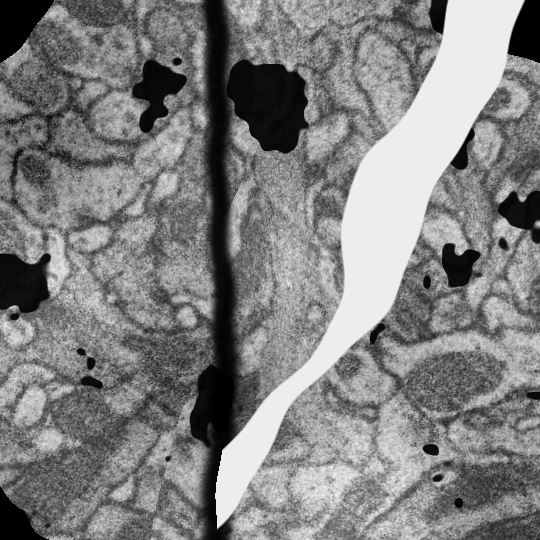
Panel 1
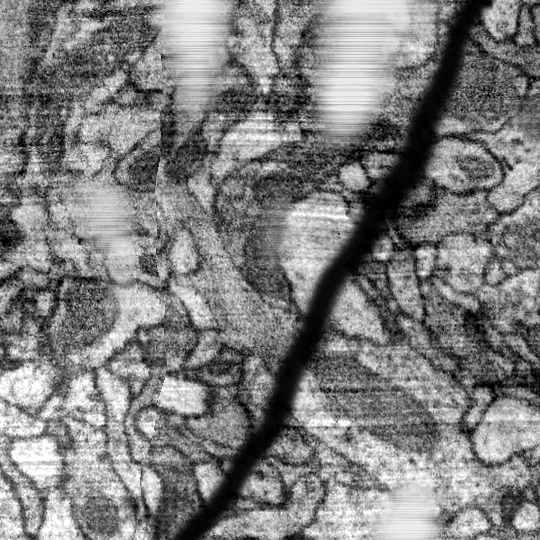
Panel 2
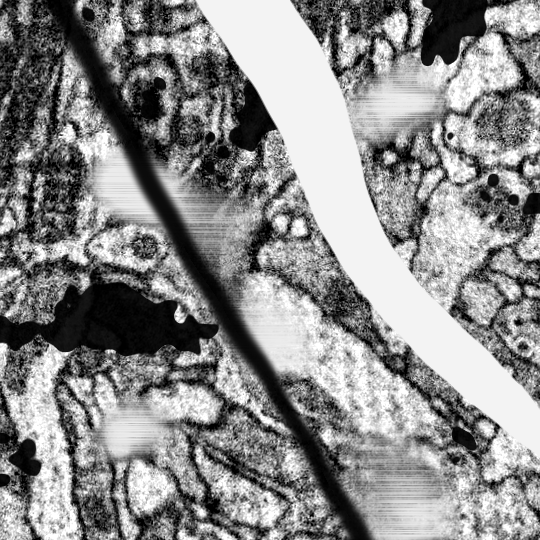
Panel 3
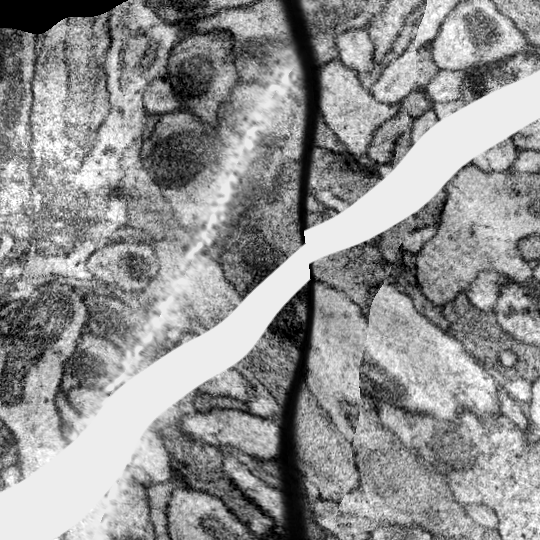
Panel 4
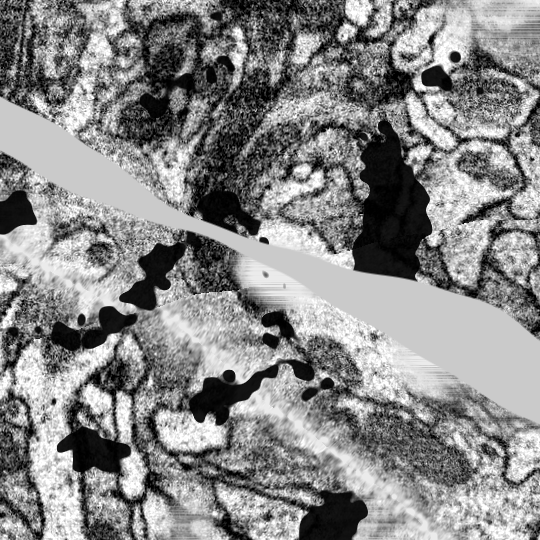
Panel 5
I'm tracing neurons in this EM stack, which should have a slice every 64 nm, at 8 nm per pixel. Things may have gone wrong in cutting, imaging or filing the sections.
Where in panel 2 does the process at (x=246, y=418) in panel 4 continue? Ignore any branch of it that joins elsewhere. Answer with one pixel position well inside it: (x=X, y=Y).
(x=173, y=393)

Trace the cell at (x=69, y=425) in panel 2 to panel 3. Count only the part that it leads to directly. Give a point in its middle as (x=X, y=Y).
(x=94, y=472)

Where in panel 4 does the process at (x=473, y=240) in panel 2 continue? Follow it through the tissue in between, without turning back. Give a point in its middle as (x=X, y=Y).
(x=484, y=292)

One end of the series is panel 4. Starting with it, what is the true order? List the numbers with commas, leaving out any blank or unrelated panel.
4, 3, 5, 1, 2

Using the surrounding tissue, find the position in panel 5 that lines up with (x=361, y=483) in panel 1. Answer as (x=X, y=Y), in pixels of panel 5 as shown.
(x=12, y=177)

